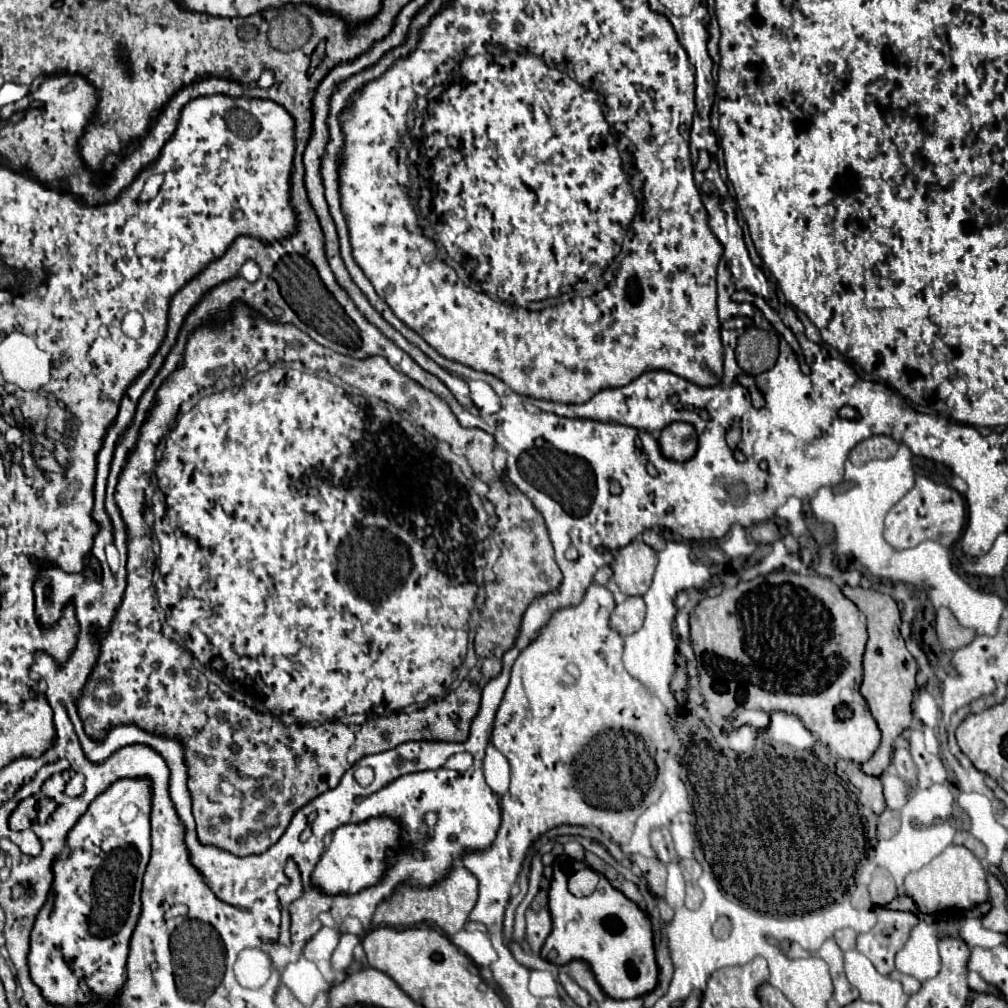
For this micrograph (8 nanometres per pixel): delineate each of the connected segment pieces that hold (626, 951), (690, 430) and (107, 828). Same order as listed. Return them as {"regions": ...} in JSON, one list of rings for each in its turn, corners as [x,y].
{"regions":[[[[562,857],[552,875],[549,888],[548,907],[552,913],[552,933],[548,935],[542,957],[552,949],[558,951],[554,965],[568,965],[578,959],[588,963],[600,989],[612,999],[636,999],[650,993],[658,985],[658,963],[654,951],[654,931],[646,909],[630,901],[622,891],[610,885],[600,875],[600,885],[588,897],[574,897],[568,891],[568,877],[574,869],[584,869],[584,863]]],[[[678,421],[662,429],[658,443],[664,457],[672,461],[688,461],[698,449],[698,435],[692,425]]],[[[120,779],[110,789],[106,789],[102,795],[98,795],[86,813],[76,821],[76,825],[66,835],[66,847],[70,855],[66,859],[54,859],[52,863],[52,889],[48,893],[48,899],[44,907],[40,909],[32,935],[30,935],[30,953],[28,953],[28,965],[30,965],[30,977],[40,987],[44,999],[52,1005],[78,1005],[88,1003],[94,999],[110,999],[120,993],[120,987],[126,979],[126,957],[128,957],[128,939],[136,927],[136,919],[140,915],[140,889],[142,889],[142,877],[150,859],[150,781],[148,779]]]]}

